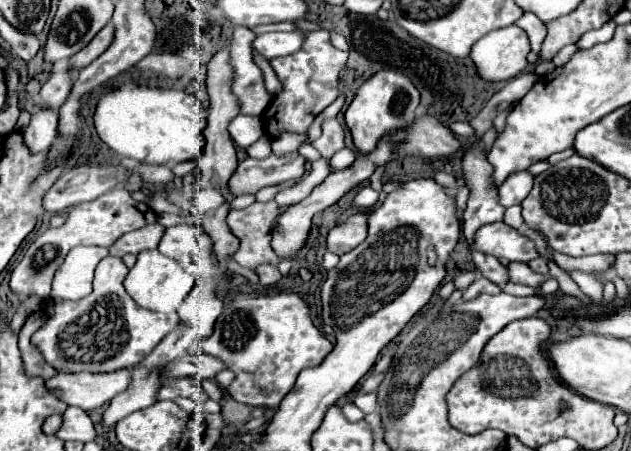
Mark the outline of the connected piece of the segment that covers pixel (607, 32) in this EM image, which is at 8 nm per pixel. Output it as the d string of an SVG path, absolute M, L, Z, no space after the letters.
M607 21L601 29L595 29L595 31L589 31L589 33L585 33L581 39L579 39L579 49L589 49L589 47L593 47L593 45L597 45L597 43L603 43L603 41L609 41L611 37L613 37L613 31L615 31L615 23L613 21Z

